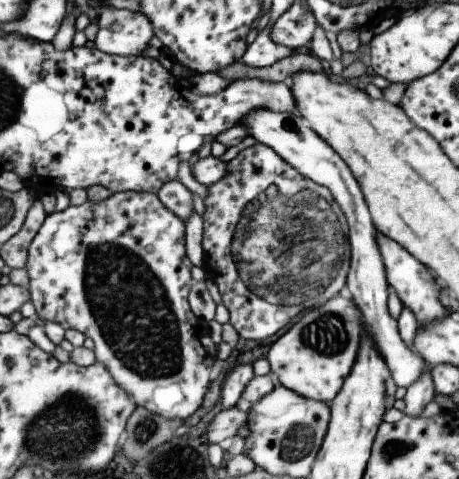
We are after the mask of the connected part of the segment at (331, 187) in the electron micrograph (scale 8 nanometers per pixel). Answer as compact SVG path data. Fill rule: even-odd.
M259 108L244 115L241 123L244 123L244 127L248 129L251 137L254 137L262 145L270 147L302 177L326 187L332 193L334 201L342 209L349 226L348 241L351 249L351 263L347 275L346 294L363 313L364 332L370 335L376 351L386 361L396 387L408 389L414 381L418 381L422 377L426 363L414 349L410 349L406 345L406 341L400 336L397 320L390 315L387 305L390 288L386 278L384 259L382 259L378 241L376 241L377 230L366 206L362 189L360 189L358 181L354 179L352 171L340 158L340 155L335 153L334 149L311 129L308 121L296 112L274 112L268 108Z

